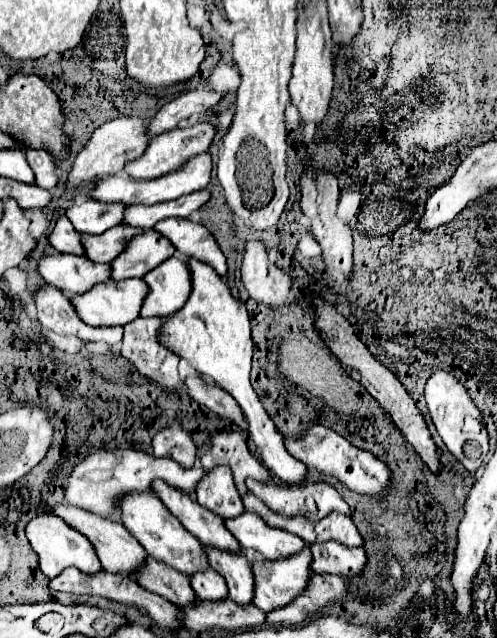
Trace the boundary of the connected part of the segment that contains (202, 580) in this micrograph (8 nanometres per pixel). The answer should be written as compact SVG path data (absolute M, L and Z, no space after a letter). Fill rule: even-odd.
M206 570L206 572L196 572L190 578L190 584L200 600L224 600L228 598L228 588L224 578L216 574L216 570Z

